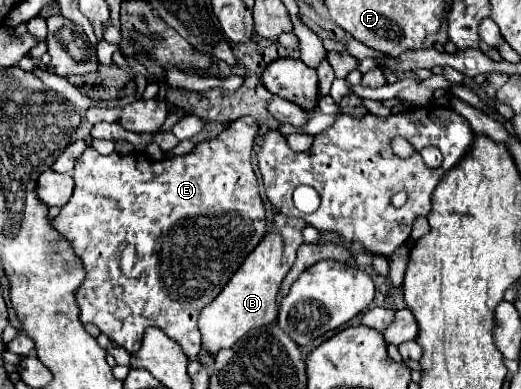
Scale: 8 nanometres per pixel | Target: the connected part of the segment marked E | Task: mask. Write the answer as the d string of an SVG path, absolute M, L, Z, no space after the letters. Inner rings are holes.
M242 116L218 138L204 140L196 144L190 154L170 160L152 160L142 156L142 152L112 152L102 156L96 150L86 148L74 166L74 194L52 220L52 226L72 242L74 252L86 268L86 280L76 296L80 320L84 324L96 324L100 332L130 354L140 348L144 330L156 326L178 342L192 362L198 360L200 332L196 320L200 310L220 294L246 256L268 232L266 210L250 162L258 130L260 128L252 116ZM130 280L140 280L134 282L140 286L128 286Z

